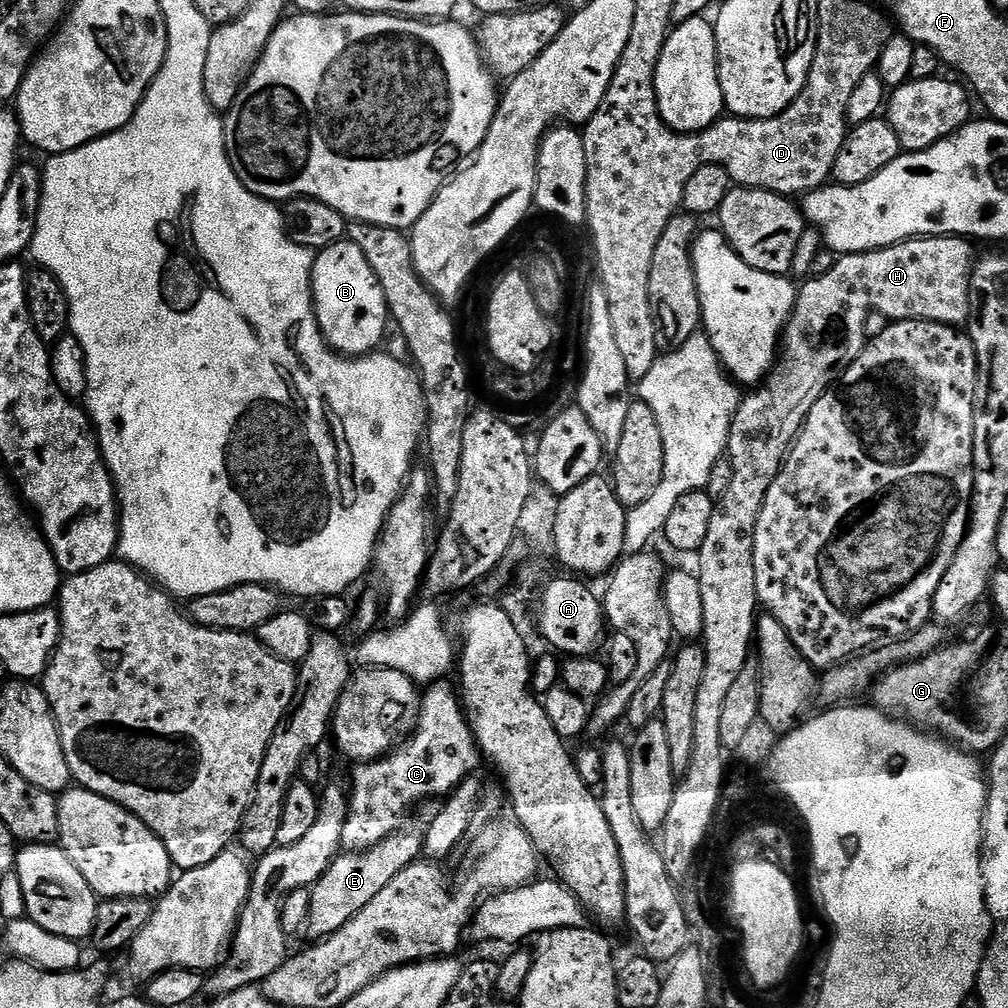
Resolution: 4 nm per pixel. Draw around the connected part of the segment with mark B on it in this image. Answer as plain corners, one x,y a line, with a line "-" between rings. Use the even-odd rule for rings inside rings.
347,238
319,249
312,261
312,304
328,347
341,356
367,356
385,343
390,328
382,286
366,262
366,254

